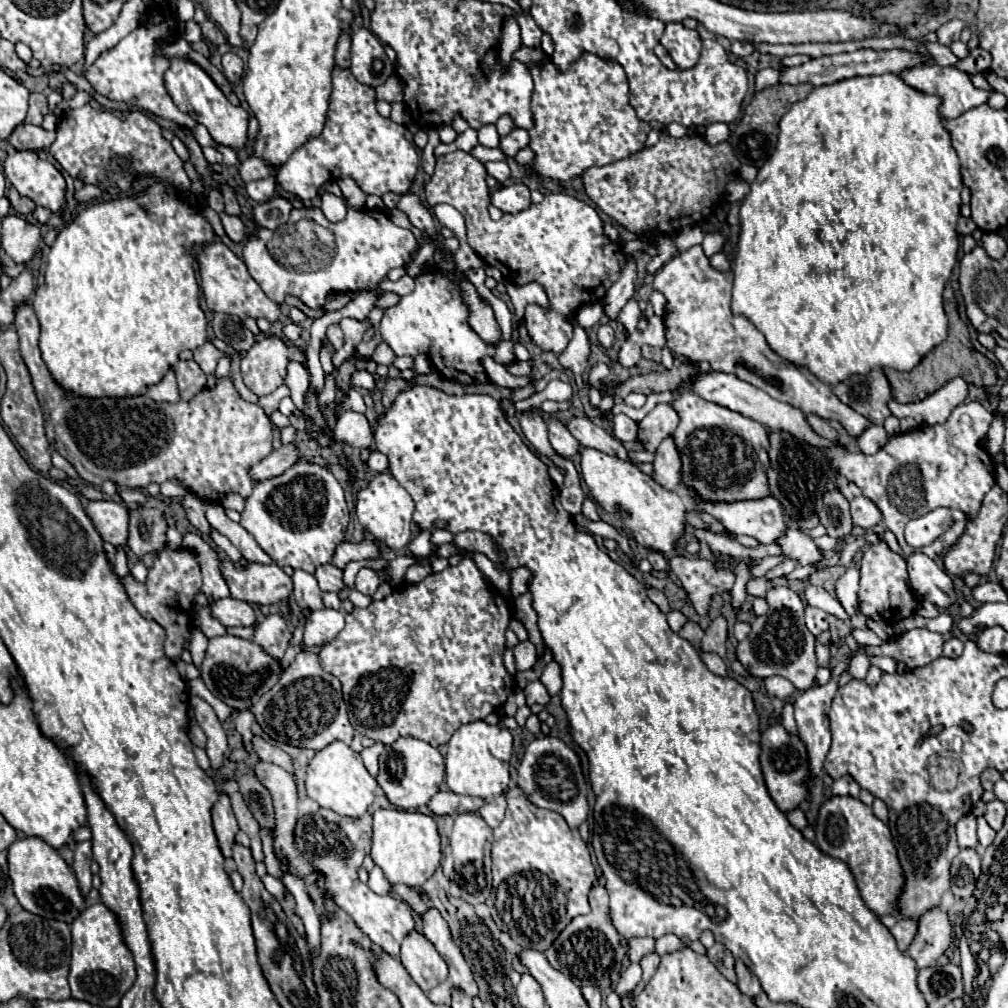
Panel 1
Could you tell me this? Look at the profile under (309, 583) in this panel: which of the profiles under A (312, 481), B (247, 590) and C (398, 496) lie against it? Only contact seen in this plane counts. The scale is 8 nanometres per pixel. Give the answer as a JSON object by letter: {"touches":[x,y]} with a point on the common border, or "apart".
{"A":{"touches":[303,570]},"B":{"touches":[292,584]},"C":"apart"}

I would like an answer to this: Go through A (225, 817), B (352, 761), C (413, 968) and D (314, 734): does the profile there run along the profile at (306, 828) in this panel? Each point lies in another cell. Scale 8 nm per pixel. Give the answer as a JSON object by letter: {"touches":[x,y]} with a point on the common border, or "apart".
{"A":"apart","B":{"touches":[338,814]},"C":{"touches":[403,939]},"D":"apart"}

